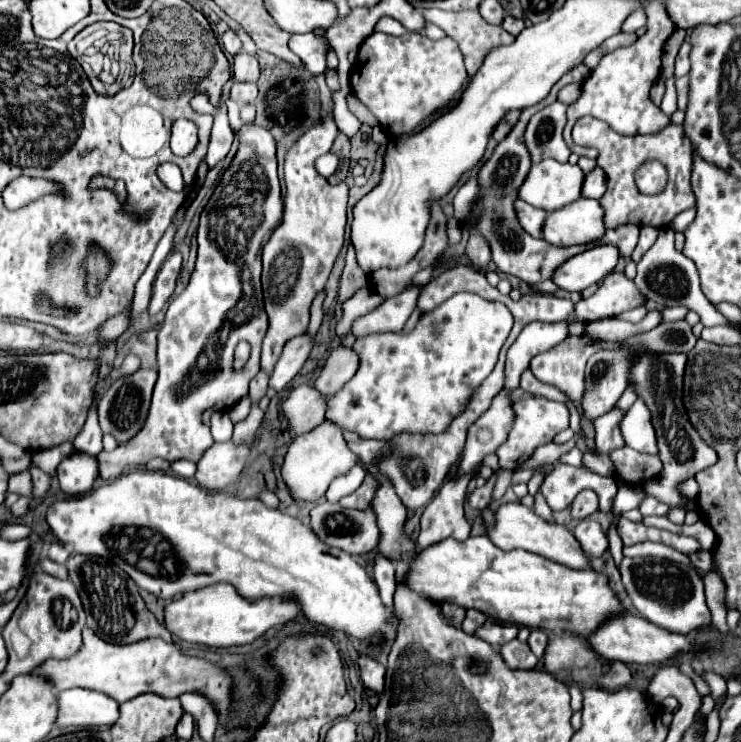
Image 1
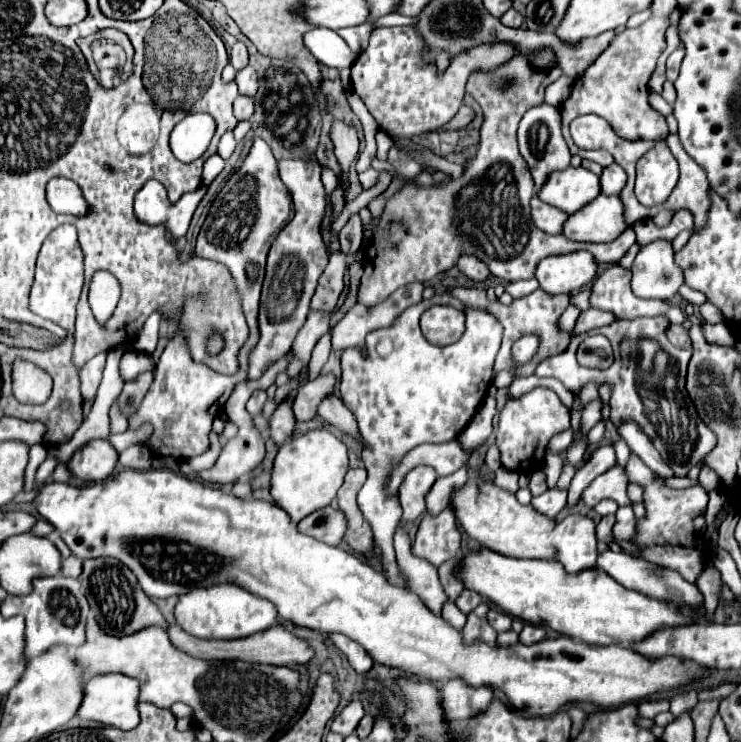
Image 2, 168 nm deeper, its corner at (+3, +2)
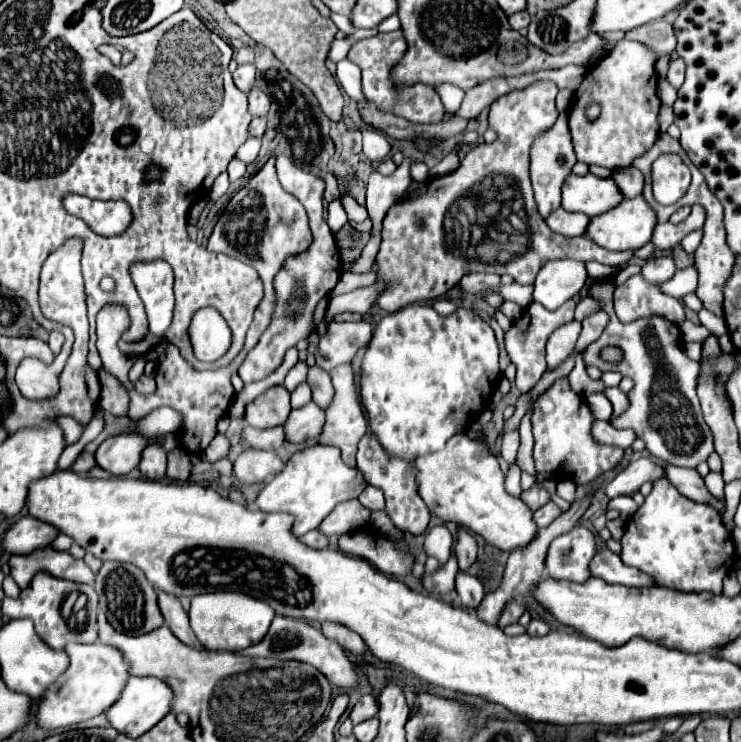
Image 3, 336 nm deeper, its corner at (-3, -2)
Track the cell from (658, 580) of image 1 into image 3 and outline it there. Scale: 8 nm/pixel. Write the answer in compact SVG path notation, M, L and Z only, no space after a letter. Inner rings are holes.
M602 549L594 555L590 561L590 575L604 579L608 583L618 583L626 587L644 587L644 585L654 585L652 577L642 573L636 567L628 567L622 563L622 559L612 553L610 549Z

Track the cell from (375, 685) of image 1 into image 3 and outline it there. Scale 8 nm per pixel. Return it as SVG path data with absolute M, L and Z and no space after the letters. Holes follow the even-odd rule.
M324 621L322 627L322 633L334 641L338 641L348 653L354 653L354 655L362 655L368 651L368 647L364 645L364 641L360 639L360 635L356 635L352 629L344 627L344 625L336 625L334 621Z

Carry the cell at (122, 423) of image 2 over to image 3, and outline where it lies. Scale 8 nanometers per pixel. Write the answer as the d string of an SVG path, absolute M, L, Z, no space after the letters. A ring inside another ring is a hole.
M104 369L98 371L102 381L102 395L100 395L100 407L112 415L126 415L128 411L128 393L126 389L112 377L106 377Z

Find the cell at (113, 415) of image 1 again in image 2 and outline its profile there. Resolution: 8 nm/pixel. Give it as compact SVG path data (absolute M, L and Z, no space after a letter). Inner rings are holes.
M146 371L142 375L138 375L136 379L124 383L124 389L122 393L118 395L116 403L118 403L118 409L120 413L128 419L132 417L136 411L138 411L138 405L142 403L142 399L146 397L146 393L150 391L150 385L154 381L154 373L152 371Z

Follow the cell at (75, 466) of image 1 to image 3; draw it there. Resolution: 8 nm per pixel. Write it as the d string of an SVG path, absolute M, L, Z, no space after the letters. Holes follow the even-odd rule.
M122 433L116 437L108 437L96 451L96 461L102 469L112 475L128 475L132 473L140 459L142 451L150 445L150 439L140 433Z

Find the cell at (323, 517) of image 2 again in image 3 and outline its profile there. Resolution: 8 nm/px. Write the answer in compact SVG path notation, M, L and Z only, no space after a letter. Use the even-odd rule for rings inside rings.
M314 529L314 531L308 531L306 535L302 535L302 537L298 537L304 545L308 545L308 547L312 547L312 549L324 549L326 545L328 545L328 537L326 535L322 535L318 529Z

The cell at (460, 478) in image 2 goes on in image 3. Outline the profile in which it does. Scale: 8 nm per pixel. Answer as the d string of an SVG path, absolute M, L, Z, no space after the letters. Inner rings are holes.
M433 527L426 534L424 550L428 556L438 558L443 566L450 557L452 543L452 535L446 527Z

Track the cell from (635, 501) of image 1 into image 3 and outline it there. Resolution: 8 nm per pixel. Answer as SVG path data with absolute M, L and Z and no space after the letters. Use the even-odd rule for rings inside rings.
M710 471L708 475L706 475L706 487L708 487L708 491L712 493L712 495L716 495L716 497L724 497L724 479L722 479L722 475L720 473L714 473L714 471Z

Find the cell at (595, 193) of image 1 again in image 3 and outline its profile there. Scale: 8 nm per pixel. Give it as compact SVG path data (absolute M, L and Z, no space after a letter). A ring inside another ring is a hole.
M626 167L626 169L616 169L612 173L612 179L624 193L624 197L638 197L642 195L644 189L644 175L636 167Z

